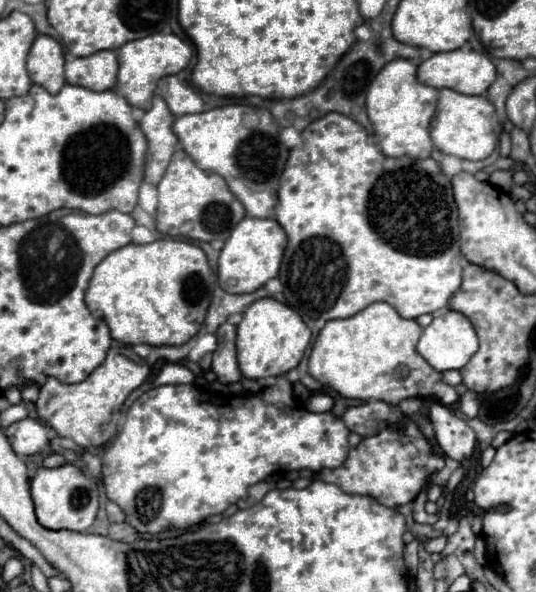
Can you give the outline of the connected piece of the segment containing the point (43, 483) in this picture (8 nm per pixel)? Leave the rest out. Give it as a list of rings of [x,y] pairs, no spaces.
[[[63,465],[57,469],[39,467],[31,479],[31,497],[35,503],[35,515],[37,521],[45,529],[69,529],[77,533],[85,533],[97,515],[97,483],[93,477],[85,475],[75,465]]]

